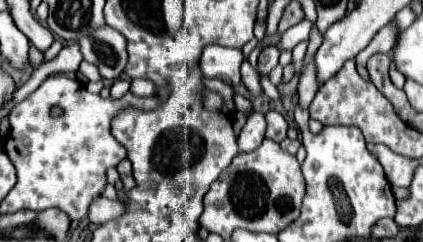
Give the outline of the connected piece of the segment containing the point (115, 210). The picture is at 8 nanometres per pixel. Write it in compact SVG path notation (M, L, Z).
M100 196L98 202L90 204L90 210L88 210L88 216L86 218L92 224L102 224L102 222L108 222L112 218L118 218L122 212L124 212L124 204L122 202L108 200L108 198Z

